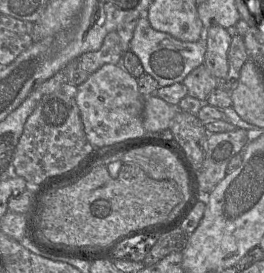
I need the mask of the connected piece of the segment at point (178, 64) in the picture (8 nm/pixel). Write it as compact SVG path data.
M141 16L134 28L129 50L138 56L144 71L152 76L160 87L182 83L192 70L204 63L206 30L204 30L201 40L197 42L184 42L170 34L155 30L147 17Z

